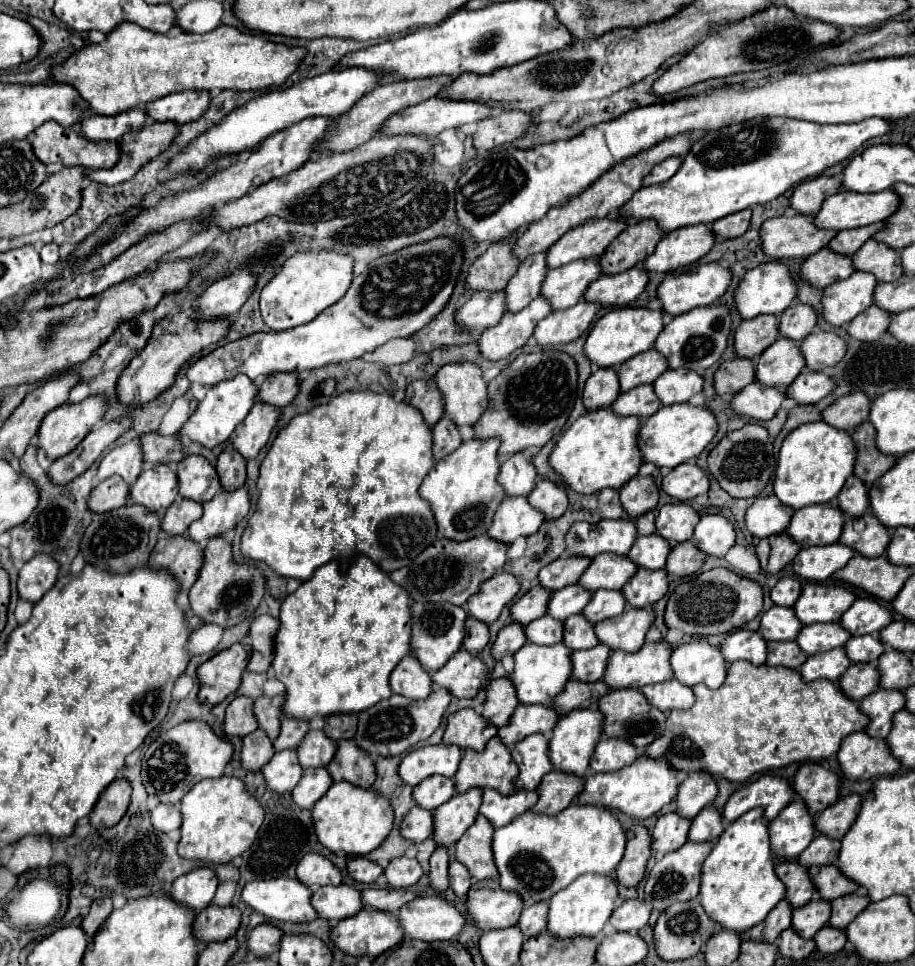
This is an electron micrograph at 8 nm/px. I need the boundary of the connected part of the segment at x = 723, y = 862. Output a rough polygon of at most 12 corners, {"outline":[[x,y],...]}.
{"outline":[[762,809],[726,825],[698,897],[736,933],[784,897]]}

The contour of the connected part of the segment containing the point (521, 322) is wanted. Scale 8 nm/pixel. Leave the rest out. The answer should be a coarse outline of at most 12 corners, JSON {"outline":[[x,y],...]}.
{"outline":[[534,299],[518,313],[486,329],[480,355],[506,359],[524,347],[540,319],[550,313],[546,299]]}

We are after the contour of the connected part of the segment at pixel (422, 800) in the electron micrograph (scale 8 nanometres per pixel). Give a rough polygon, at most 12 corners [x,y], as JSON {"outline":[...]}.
{"outline":[[434,775],[418,783],[412,797],[434,811],[454,795],[452,779]]}

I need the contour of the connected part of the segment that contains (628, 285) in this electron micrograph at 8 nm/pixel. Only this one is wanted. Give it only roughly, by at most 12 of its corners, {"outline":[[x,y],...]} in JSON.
{"outline":[[640,267],[600,275],[584,301],[626,307],[644,291],[648,273]]}

